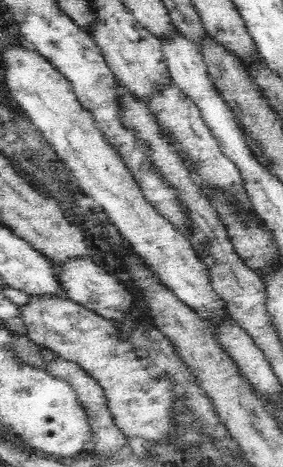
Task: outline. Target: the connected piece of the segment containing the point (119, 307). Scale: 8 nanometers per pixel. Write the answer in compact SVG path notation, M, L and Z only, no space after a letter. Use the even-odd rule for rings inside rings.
M90 257L88 258L68 258L58 264L52 262L52 269L56 275L56 281L60 285L59 295L69 298L82 306L93 310L96 314L109 320L118 322L126 312L130 312L132 307L132 294L114 276L106 273L102 267L96 265Z

